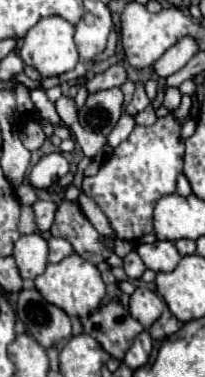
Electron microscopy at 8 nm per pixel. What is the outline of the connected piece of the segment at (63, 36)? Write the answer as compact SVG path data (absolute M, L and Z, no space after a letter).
M60 16L44 18L36 26L32 26L28 30L28 34L24 36L22 46L20 46L20 58L26 66L36 68L44 78L70 72L78 64L78 50L76 50L72 36L74 36L74 26L70 22L66 22L64 18L60 18Z

